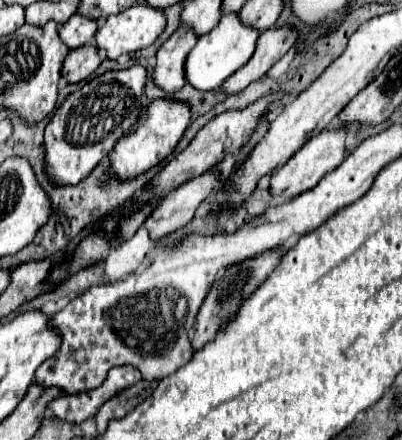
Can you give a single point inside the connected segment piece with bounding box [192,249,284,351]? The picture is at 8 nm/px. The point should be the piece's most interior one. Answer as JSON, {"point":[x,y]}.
{"point":[224,298]}

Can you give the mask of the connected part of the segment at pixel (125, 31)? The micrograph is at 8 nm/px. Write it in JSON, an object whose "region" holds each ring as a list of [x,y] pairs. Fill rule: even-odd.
{"region":[[[138,3],[122,13],[110,15],[100,25],[96,33],[96,47],[108,59],[118,59],[122,53],[134,53],[150,47],[164,29],[164,11]]]}

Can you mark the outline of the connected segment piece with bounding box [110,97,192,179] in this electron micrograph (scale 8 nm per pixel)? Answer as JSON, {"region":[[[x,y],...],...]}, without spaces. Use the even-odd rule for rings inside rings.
{"region":[[[154,99],[146,113],[136,121],[136,125],[128,131],[128,135],[124,135],[116,147],[110,151],[110,169],[120,177],[120,179],[132,179],[142,171],[148,171],[150,167],[158,165],[162,159],[166,159],[174,147],[178,145],[178,141],[182,139],[184,131],[188,129],[192,121],[192,113],[190,113],[190,105],[186,101],[178,101],[178,99]]]}

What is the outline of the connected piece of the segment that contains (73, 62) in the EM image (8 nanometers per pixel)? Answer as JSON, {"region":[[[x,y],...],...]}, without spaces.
{"region":[[[94,45],[80,47],[80,49],[70,51],[70,53],[66,55],[64,67],[62,67],[62,77],[64,77],[68,83],[84,81],[84,79],[88,79],[88,77],[98,69],[100,63],[102,63],[100,51],[96,51]]]}

